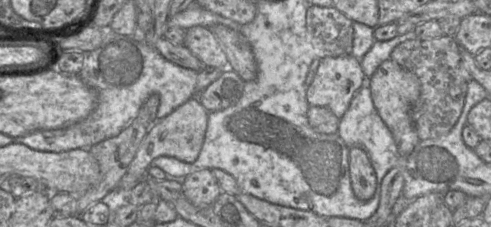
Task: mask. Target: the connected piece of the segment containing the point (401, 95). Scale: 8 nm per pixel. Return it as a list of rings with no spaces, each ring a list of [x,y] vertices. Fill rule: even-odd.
[[[388,59],[376,69],[370,78],[369,85],[373,104],[380,118],[392,133],[400,155],[408,156],[420,141],[411,118],[411,109],[420,95],[418,78],[412,72]]]

